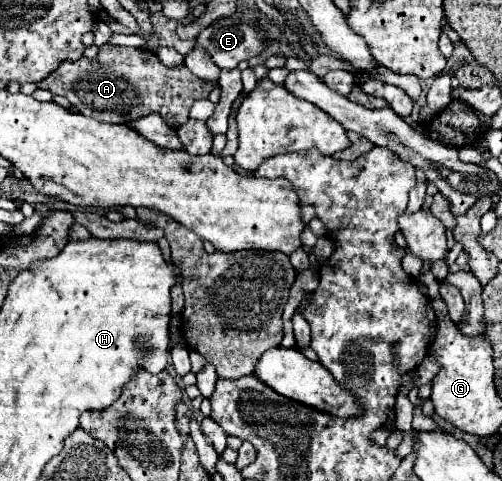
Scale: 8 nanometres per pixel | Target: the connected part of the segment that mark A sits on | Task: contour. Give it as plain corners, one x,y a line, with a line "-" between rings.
98,47
96,59
62,61
58,69
38,83
40,89
52,89
52,95
66,97
86,117
104,123
132,123
138,117
158,113
170,127
180,127
188,121
188,111
194,101
208,99
216,81
204,81
184,67
166,67
156,53
138,47

